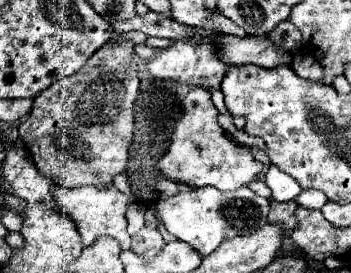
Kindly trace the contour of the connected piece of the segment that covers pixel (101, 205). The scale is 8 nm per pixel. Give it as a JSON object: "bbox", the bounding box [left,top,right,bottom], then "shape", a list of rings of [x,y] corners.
{"bbox":[53,184,131,250],"shape":[[[57,184],[53,188],[53,196],[55,196],[55,206],[59,208],[59,212],[71,216],[71,220],[75,222],[75,226],[77,226],[77,230],[81,234],[83,246],[93,244],[99,236],[111,236],[121,244],[123,250],[129,250],[131,238],[127,234],[127,220],[125,220],[127,196],[123,192],[119,192],[115,188],[115,184],[81,186],[81,188],[69,188],[69,186]]]}

